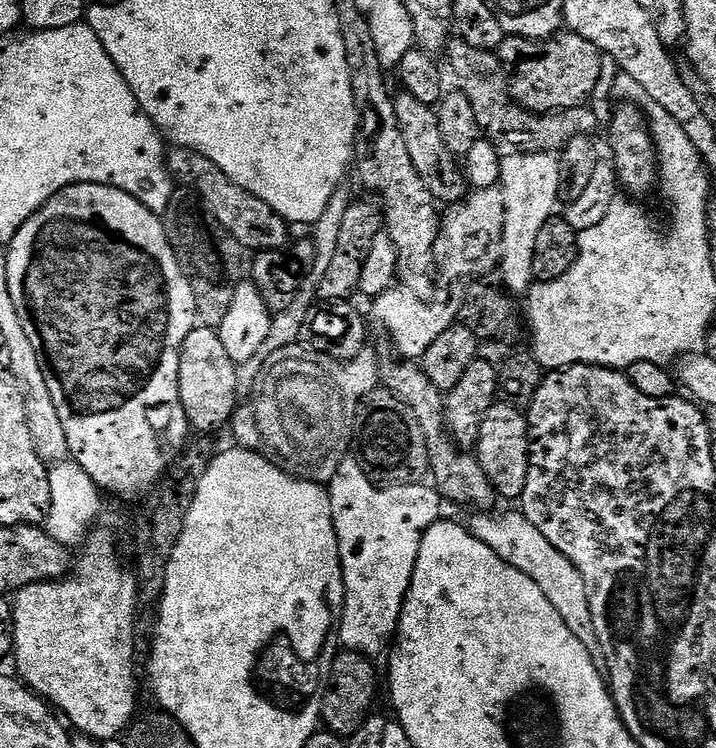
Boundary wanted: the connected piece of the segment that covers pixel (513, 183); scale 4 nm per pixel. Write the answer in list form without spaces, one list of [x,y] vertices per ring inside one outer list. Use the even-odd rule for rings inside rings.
[[[544,150],[529,151],[529,156],[507,156],[502,160],[502,191],[504,194],[504,236],[499,247],[500,260],[498,272],[504,275],[502,284],[509,293],[527,293],[534,283],[532,274],[532,259],[536,249],[536,239],[546,226],[546,222],[553,219],[556,202],[560,197],[560,162],[555,155],[549,154]]]

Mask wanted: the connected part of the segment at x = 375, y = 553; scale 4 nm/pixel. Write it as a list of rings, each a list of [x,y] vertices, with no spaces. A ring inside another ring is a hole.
[[[354,458],[344,459],[338,466],[331,484],[327,485],[336,541],[341,552],[339,567],[342,569],[344,583],[342,611],[338,616],[338,636],[340,632],[340,640],[347,651],[358,652],[367,658],[376,658],[374,656],[380,656],[383,652],[385,655],[393,643],[404,599],[410,590],[414,562],[418,558],[424,532],[442,516],[440,493],[435,487],[427,488],[426,485],[427,483],[421,482],[381,486],[366,475]]]

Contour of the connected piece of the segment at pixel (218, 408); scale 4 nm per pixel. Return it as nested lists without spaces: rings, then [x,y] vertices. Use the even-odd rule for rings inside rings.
[[[197,326],[188,336],[192,340],[208,340],[208,344],[192,344],[192,348],[200,348],[200,352],[188,352],[188,360],[192,360],[192,364],[180,364],[178,370],[180,401],[188,423],[195,431],[197,428],[200,432],[212,432],[223,424],[225,427],[238,407],[238,396],[228,396],[228,392],[224,392],[224,384],[232,384],[232,376],[238,366],[230,358],[230,354],[226,354],[217,329]],[[196,360],[200,360],[200,364],[196,364]],[[196,384],[212,384],[212,388],[208,388],[208,392],[200,396],[200,388],[196,388]]]

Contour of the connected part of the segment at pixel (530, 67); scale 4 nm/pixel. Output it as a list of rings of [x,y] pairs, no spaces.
[[[575,34],[542,40],[505,35],[498,55],[507,72],[511,99],[529,112],[543,114],[587,105],[600,84],[602,53],[590,41]]]

